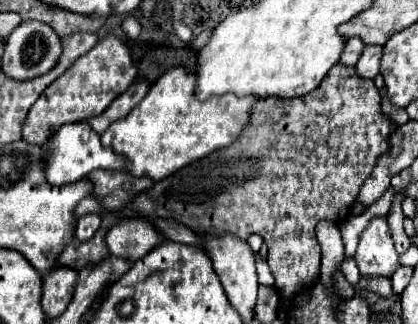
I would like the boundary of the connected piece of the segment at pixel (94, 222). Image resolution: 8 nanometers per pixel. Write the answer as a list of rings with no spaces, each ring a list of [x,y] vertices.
[[[89,213],[83,215],[83,217],[79,217],[79,221],[77,221],[77,231],[75,231],[75,237],[79,239],[79,241],[89,241],[95,233],[97,233],[97,229],[101,227],[102,216],[95,213]]]

